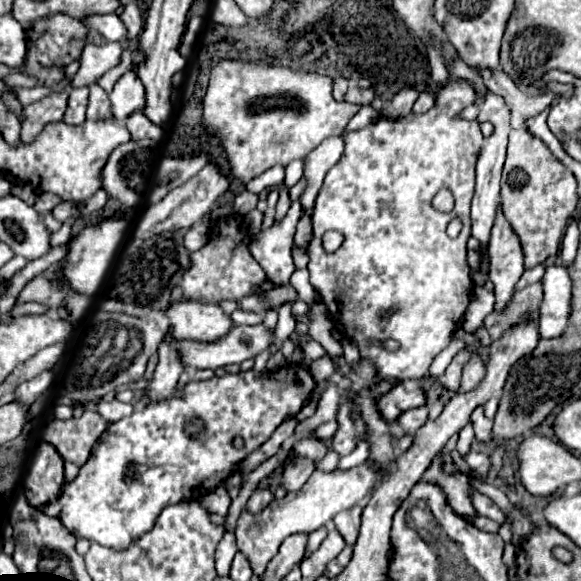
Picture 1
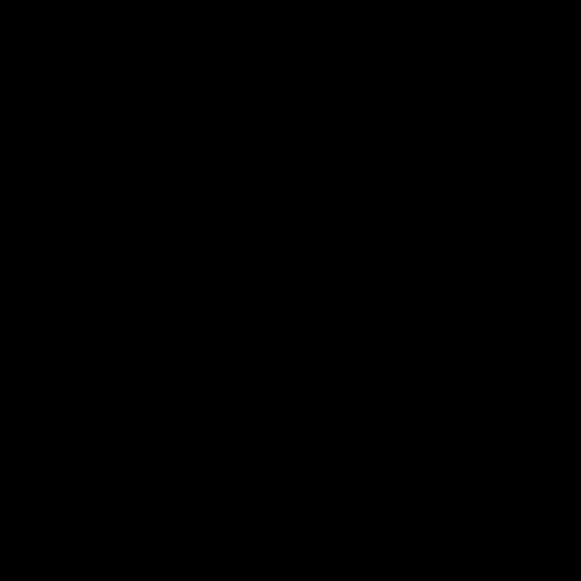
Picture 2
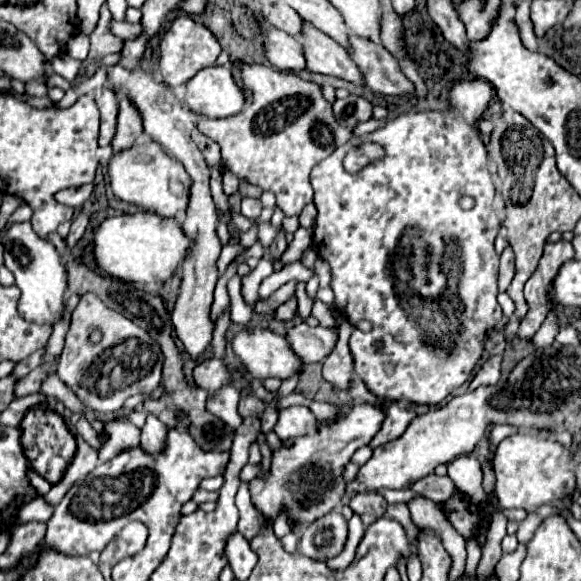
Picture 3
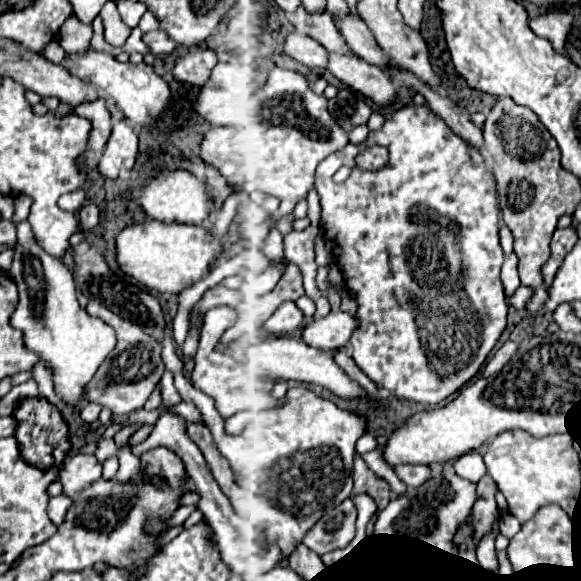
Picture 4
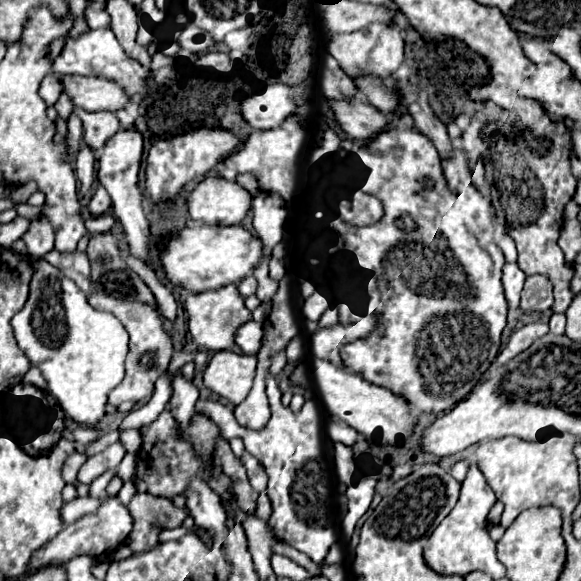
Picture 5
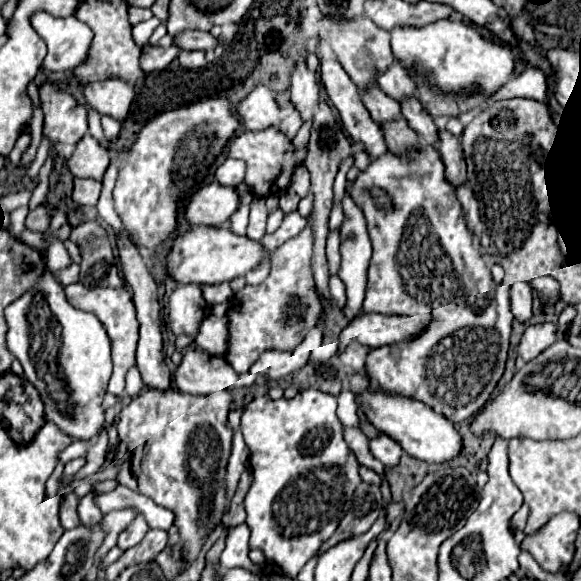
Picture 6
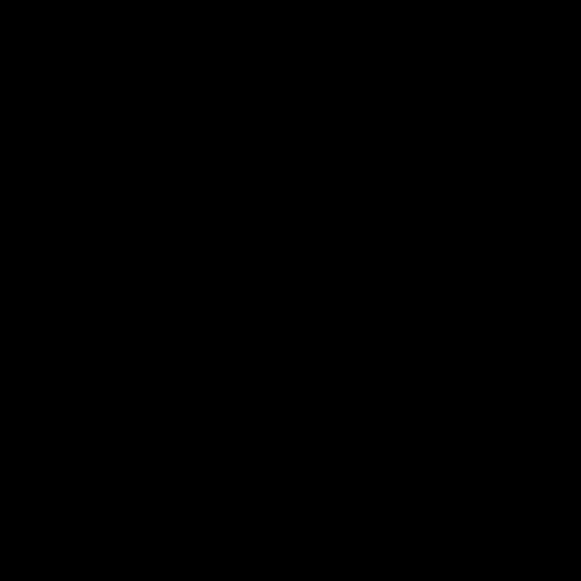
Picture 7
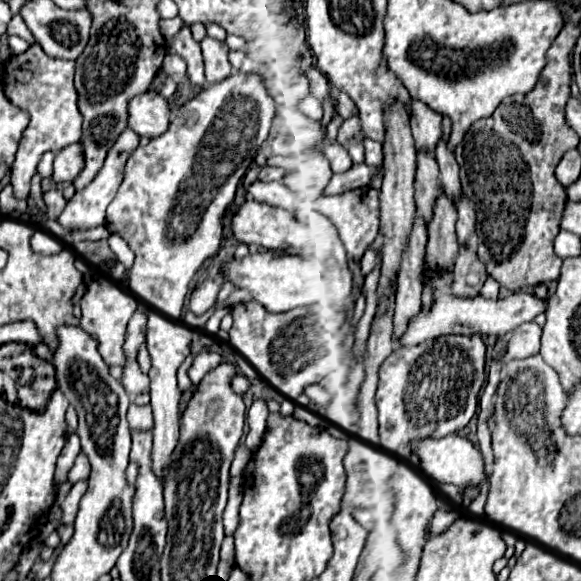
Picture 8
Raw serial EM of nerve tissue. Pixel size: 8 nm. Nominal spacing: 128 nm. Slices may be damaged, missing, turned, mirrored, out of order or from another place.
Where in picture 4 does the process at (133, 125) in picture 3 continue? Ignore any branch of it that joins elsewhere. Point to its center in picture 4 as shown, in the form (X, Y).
(119, 155)

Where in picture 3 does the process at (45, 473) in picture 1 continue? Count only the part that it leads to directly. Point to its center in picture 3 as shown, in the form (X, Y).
(49, 446)

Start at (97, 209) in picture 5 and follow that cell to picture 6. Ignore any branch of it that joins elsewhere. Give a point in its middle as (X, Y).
(86, 191)

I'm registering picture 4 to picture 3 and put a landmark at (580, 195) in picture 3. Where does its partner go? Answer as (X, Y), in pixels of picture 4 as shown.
(580, 188)

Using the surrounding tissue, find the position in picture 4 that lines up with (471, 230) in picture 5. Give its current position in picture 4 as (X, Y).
(474, 229)

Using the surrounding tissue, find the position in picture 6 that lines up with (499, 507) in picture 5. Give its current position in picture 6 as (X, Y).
(522, 508)

